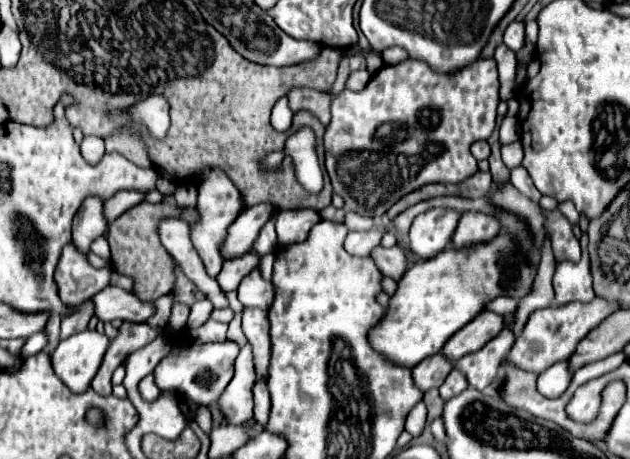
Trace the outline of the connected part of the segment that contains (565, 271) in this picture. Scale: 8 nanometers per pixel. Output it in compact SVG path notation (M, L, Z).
M582 232L580 244L582 257L578 263L560 261L556 265L552 287L554 287L558 305L566 305L566 303L572 303L572 301L586 303L586 301L592 301L596 297L592 287L587 233Z

